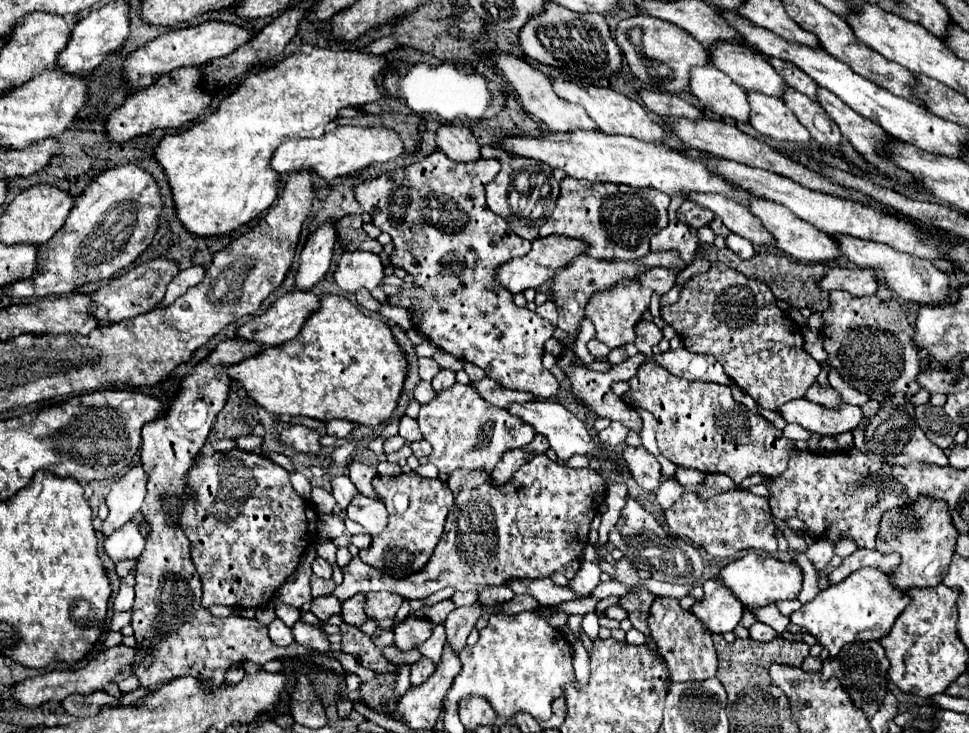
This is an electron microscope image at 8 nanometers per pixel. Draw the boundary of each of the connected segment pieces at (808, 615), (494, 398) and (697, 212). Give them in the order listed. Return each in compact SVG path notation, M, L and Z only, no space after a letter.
M860 568L840 584L820 590L820 594L796 610L790 620L792 624L802 626L808 634L816 636L818 644L826 648L830 656L836 656L844 644L884 638L908 602L910 598L890 582L890 574L878 568Z
M488 376L482 378L482 380L478 380L478 382L470 382L470 384L478 392L480 398L484 398L486 402L490 402L492 406L498 406L498 408L506 408L506 404L512 404L512 402L528 402L528 400L534 400L532 394L504 388L502 384L498 384L496 380L492 380Z
M684 200L684 204L676 212L678 220L692 226L692 228L702 228L708 226L714 220L714 214L708 212L706 208L700 208L698 204L692 204L690 200Z

